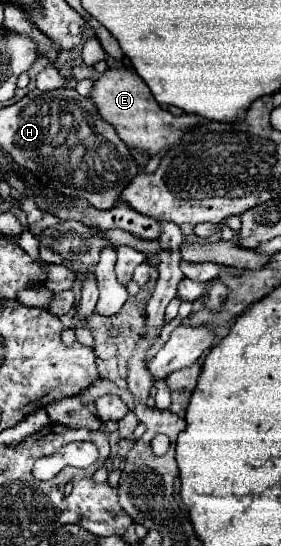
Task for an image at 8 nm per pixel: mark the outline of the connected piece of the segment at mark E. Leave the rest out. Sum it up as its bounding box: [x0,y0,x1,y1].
[89,70,197,156]

